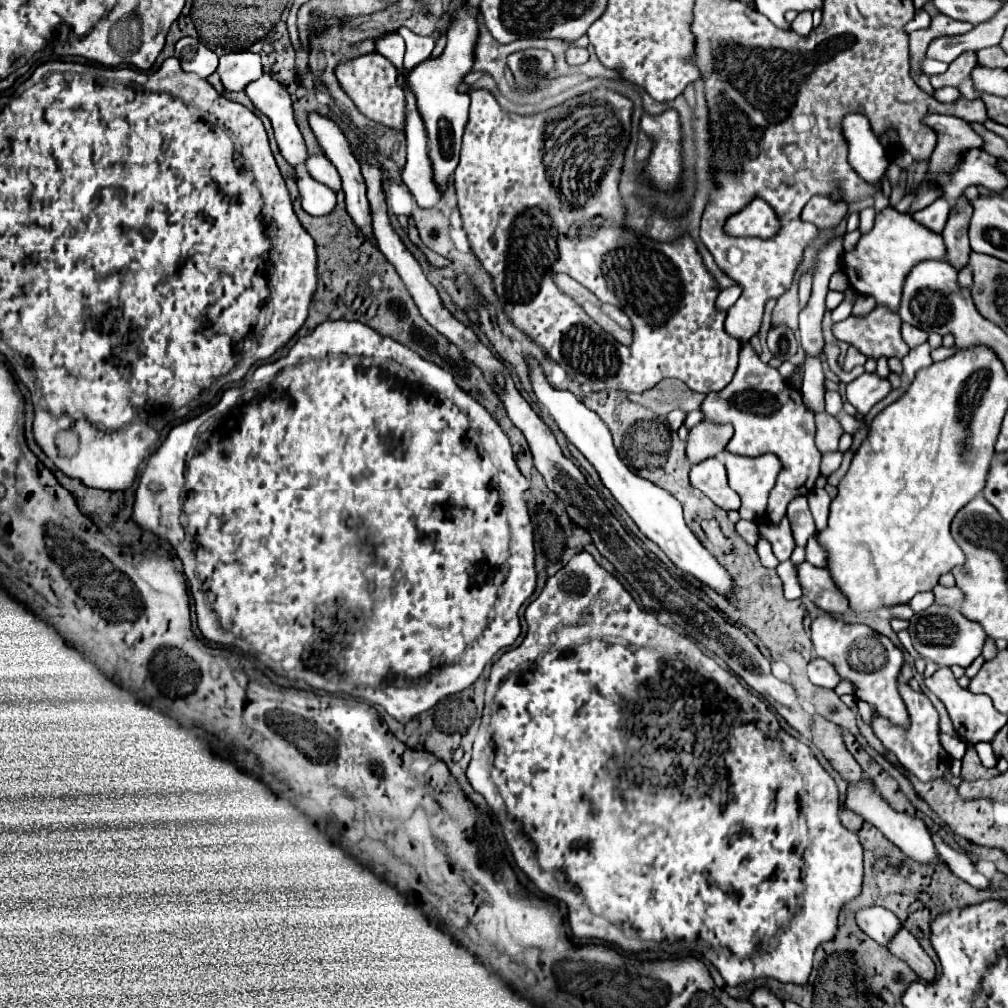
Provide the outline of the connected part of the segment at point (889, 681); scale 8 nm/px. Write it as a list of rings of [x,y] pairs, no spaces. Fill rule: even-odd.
[[[817,616],[811,624],[811,642],[815,646],[815,652],[819,658],[825,658],[829,664],[835,666],[835,670],[839,672],[841,680],[849,680],[855,686],[855,698],[867,702],[875,714],[887,718],[891,724],[907,728],[907,724],[911,724],[911,718],[907,716],[907,706],[903,704],[903,698],[899,696],[899,674],[901,674],[901,666],[903,666],[903,652],[885,636],[877,634],[875,630],[871,630],[869,626],[863,624],[847,624],[843,620],[835,620],[831,616]]]

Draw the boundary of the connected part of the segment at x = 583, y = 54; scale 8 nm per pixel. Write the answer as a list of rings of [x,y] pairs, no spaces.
[[[571,46],[567,50],[567,62],[569,64],[585,64],[589,60],[589,50],[587,48],[577,48],[577,46]]]

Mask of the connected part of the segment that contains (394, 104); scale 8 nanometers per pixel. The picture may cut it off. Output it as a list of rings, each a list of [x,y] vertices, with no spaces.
[[[373,52],[373,54],[363,54],[363,56],[355,56],[351,60],[339,62],[335,66],[335,76],[341,84],[341,88],[345,90],[345,94],[353,100],[353,104],[357,106],[357,110],[367,116],[373,122],[379,122],[387,128],[405,130],[405,110],[407,110],[407,102],[405,102],[405,92],[403,88],[397,86],[397,72],[395,66],[381,54]]]

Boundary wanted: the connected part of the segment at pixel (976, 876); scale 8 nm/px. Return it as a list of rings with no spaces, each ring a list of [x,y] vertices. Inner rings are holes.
[[[933,834],[933,840],[935,840],[935,846],[939,850],[939,856],[947,862],[947,866],[951,868],[953,874],[957,874],[961,880],[965,880],[967,884],[971,884],[973,888],[989,888],[991,886],[991,880],[987,876],[983,876],[981,872],[977,872],[975,864],[971,862],[971,858],[967,854],[959,854],[955,852],[953,848],[949,848],[939,836]]]

